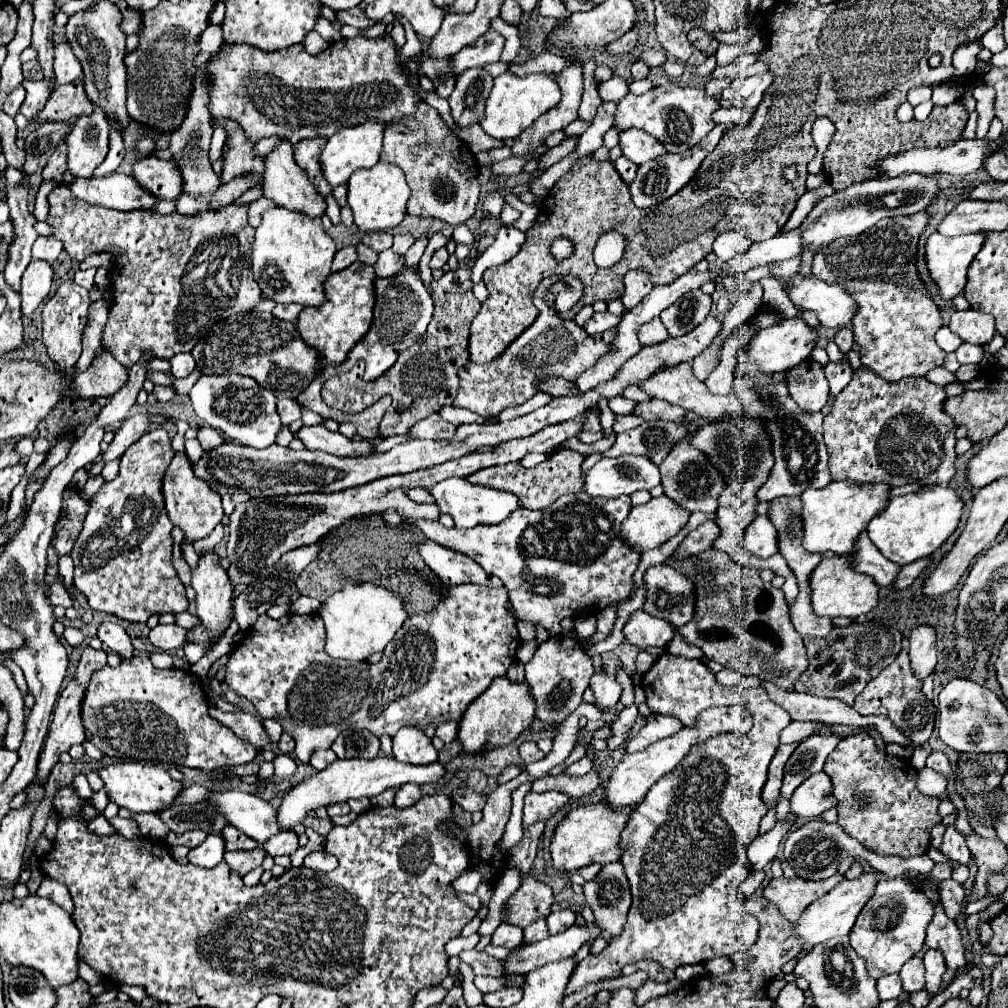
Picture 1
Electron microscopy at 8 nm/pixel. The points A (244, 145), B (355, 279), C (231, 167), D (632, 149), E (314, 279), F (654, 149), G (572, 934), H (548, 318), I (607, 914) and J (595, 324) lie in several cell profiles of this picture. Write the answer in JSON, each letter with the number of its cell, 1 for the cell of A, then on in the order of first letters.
{"A":1,"B":2,"C":1,"D":3,"E":4,"F":3,"G":5,"H":6,"I":7,"J":8}

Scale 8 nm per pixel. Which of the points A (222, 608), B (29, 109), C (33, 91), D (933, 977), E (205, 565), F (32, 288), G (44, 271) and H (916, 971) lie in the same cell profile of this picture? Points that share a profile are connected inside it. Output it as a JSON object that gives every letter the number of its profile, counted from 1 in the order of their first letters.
{"A":1,"B":2,"C":2,"D":3,"E":1,"F":4,"G":4,"H":5}

